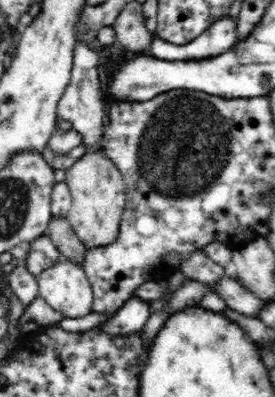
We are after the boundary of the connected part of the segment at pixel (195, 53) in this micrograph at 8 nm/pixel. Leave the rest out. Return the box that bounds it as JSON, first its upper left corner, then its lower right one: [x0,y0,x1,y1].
[147,16,238,61]

